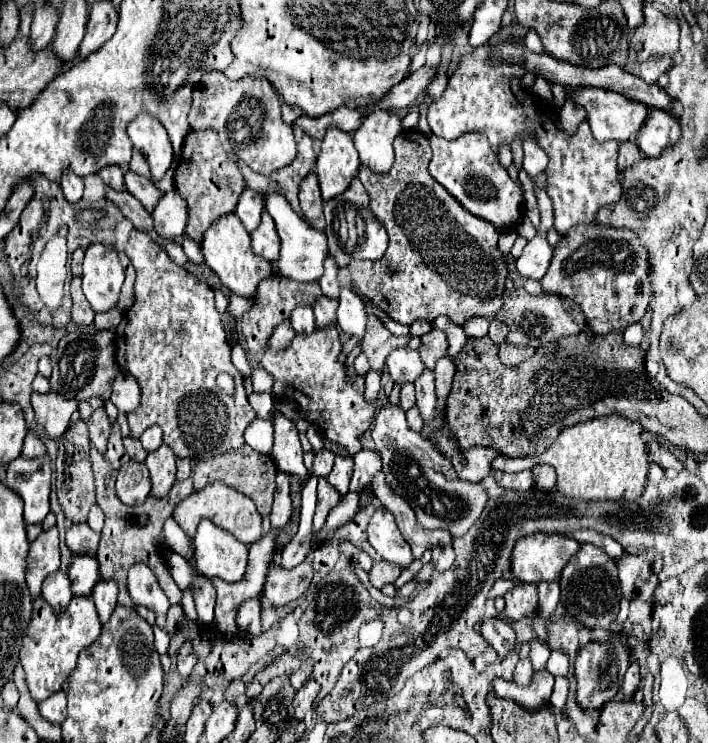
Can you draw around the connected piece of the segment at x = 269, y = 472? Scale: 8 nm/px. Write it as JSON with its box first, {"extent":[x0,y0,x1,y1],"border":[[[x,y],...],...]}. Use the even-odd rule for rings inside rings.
{"extent":[192,445,276,517],"border":[[[244,445],[238,451],[232,451],[228,455],[220,455],[220,457],[212,457],[212,459],[200,459],[194,465],[192,471],[192,479],[194,479],[194,489],[198,491],[200,487],[206,487],[212,481],[222,481],[228,483],[232,487],[236,487],[240,493],[248,495],[258,513],[262,517],[270,515],[270,507],[272,507],[272,493],[274,493],[274,479],[276,479],[276,465],[272,461],[270,455],[262,455],[258,451],[254,451],[252,447]]]}

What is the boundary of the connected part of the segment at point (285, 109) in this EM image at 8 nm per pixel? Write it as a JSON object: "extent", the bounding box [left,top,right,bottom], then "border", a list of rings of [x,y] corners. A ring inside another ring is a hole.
{"extent":[282,103,302,125],"border":[[[282,103],[282,119],[284,119],[284,123],[294,125],[294,121],[296,121],[300,115],[302,115],[300,107],[296,107],[296,105],[288,105],[288,103]]]}

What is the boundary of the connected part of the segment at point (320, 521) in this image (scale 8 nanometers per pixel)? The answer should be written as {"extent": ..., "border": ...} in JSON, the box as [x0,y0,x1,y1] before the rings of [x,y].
{"extent":[314,479,340,531],"border":[[[320,479],[318,481],[318,505],[316,505],[316,513],[314,513],[314,529],[320,531],[326,523],[326,517],[328,517],[328,511],[340,501],[340,493],[332,487],[328,487],[328,481],[326,479]]]}

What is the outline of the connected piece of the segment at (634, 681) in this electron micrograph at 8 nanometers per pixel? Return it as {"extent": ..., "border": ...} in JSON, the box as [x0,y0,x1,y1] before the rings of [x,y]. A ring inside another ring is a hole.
{"extent":[622,661,640,695],"border":[[[632,661],[632,665],[628,667],[626,675],[624,675],[624,681],[622,681],[622,693],[624,695],[634,695],[634,691],[638,689],[638,683],[640,683],[640,667],[636,661]]]}

